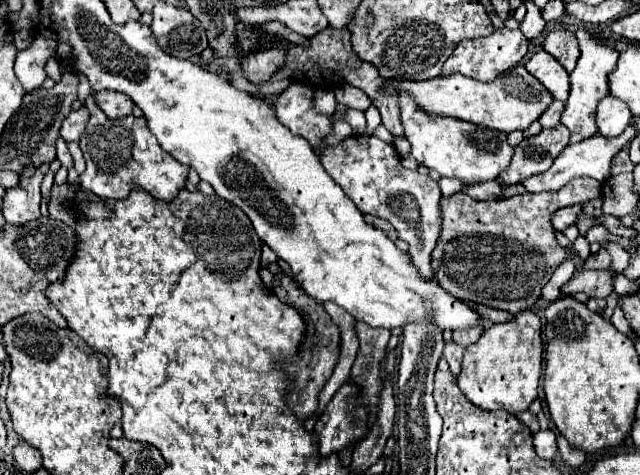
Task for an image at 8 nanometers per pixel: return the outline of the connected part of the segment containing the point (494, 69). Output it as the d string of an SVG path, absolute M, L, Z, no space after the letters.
M508 28L494 30L486 38L476 38L476 40L460 42L456 46L454 54L446 60L446 64L442 68L442 74L460 72L460 74L466 74L466 76L476 78L476 80L482 80L482 82L494 80L498 74L502 74L508 68L516 66L524 58L524 54L528 52L528 44L530 44L530 40L520 30L508 30Z

